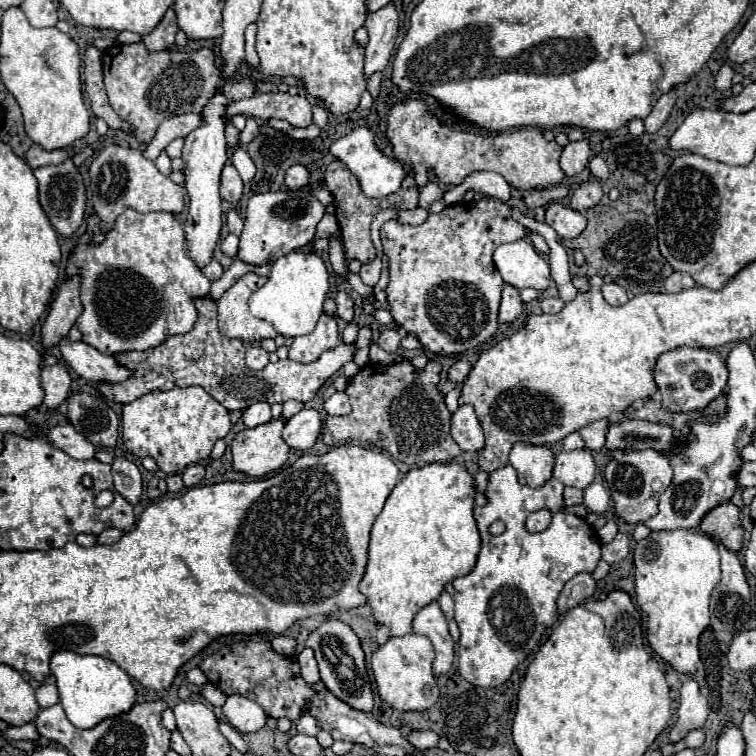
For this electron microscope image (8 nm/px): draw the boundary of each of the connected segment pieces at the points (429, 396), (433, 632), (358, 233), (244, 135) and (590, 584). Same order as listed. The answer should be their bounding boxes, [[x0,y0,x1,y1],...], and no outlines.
[[323,360,461,466],[413,602,455,674],[325,160,419,264],[239,118,259,144],[557,574,595,614]]

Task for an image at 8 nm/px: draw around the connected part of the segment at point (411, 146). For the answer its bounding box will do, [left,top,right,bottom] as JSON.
[387,100,565,190]

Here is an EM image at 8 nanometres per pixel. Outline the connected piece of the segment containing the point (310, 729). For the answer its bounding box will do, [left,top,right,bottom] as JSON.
[295,712,321,737]

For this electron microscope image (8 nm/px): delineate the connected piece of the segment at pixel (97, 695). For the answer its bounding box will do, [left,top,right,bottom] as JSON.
[51,650,137,728]

